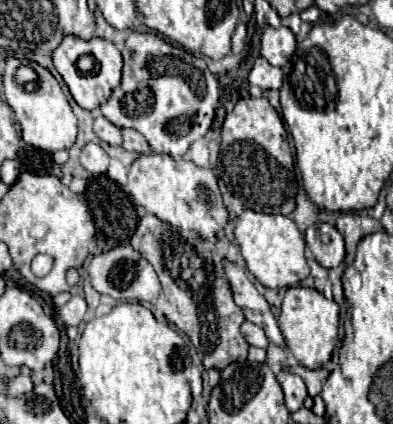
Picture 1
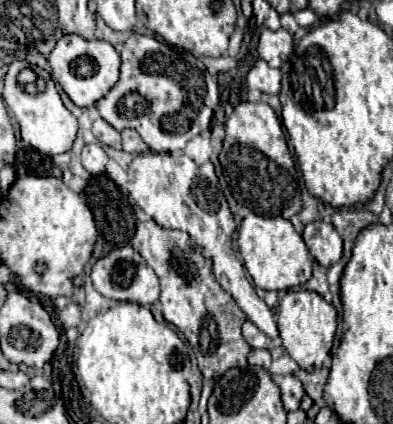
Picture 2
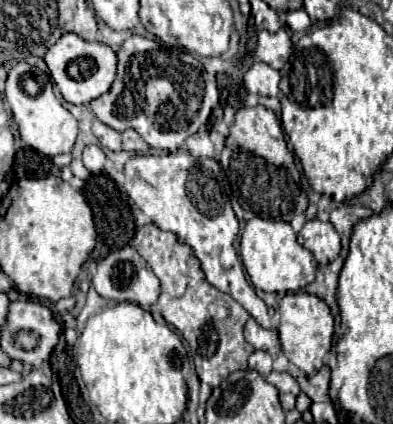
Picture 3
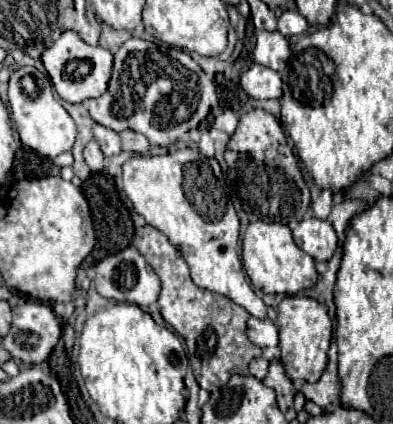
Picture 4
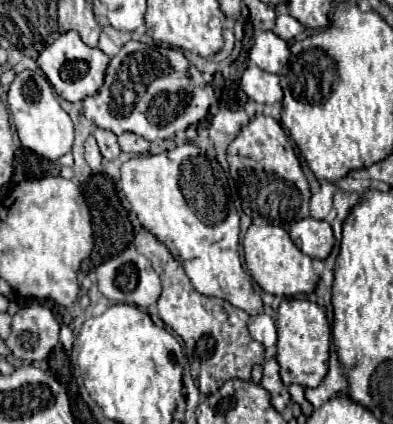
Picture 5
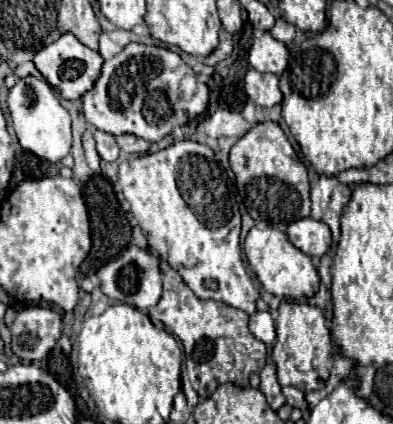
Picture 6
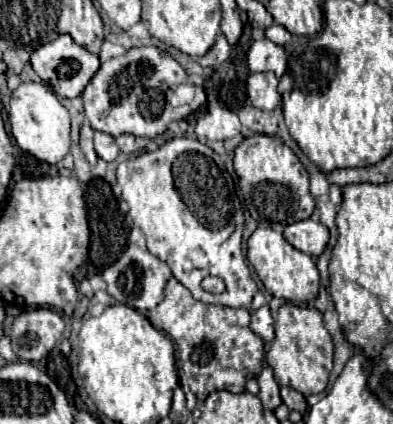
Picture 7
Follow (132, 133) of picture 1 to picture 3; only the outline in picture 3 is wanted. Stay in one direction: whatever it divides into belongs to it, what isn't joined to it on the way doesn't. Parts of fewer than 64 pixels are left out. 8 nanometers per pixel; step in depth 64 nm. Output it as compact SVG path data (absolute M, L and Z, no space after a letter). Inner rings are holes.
M124 130L122 132L122 150L136 152L136 154L146 154L148 148L150 146L144 142L144 138L136 130Z

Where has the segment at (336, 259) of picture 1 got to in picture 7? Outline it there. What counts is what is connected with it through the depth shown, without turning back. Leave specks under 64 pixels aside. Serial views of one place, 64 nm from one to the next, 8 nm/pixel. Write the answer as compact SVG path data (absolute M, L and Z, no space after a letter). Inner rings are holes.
M312 218L294 222L284 228L284 238L300 252L310 254L310 256L320 256L320 252L328 244L328 228L320 222L314 222Z

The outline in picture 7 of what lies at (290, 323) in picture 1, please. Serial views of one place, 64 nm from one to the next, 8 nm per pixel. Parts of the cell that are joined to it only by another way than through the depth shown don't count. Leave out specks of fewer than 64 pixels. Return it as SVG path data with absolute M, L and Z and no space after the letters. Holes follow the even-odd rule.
M284 304L276 318L276 336L266 354L268 366L274 370L274 378L280 386L290 386L304 396L324 392L332 370L334 344L332 336L324 328L322 314L314 308L298 308Z

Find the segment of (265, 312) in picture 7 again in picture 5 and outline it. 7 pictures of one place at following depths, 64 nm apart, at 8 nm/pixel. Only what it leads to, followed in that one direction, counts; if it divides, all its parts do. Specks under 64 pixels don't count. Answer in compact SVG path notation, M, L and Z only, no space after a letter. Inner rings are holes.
M268 314L252 316L252 318L248 320L248 330L250 330L250 336L252 336L254 340L258 340L260 344L264 344L265 360L267 361L270 358L274 358L278 339L274 320L272 320Z

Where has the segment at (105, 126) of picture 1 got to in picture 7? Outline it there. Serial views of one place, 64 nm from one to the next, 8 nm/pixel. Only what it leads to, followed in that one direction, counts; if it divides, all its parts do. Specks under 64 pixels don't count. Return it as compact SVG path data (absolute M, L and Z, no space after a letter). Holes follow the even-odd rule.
M94 132L94 146L96 146L96 154L106 162L116 160L120 154L114 138L110 134L104 134L104 132Z

